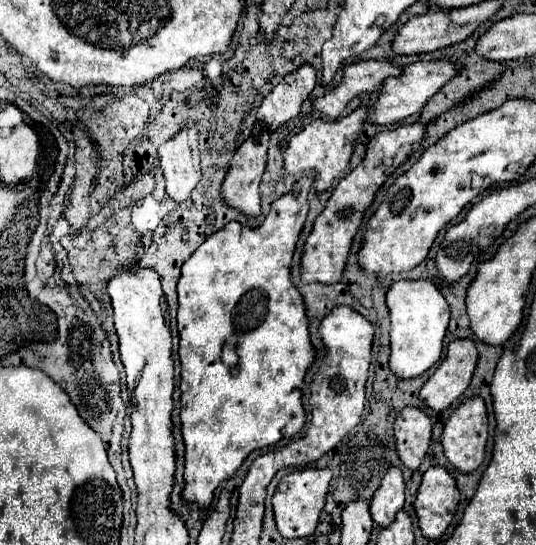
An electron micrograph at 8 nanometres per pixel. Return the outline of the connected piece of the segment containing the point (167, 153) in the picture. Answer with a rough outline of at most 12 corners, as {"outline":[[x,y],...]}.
{"outline":[[197,123],[159,147],[167,195],[187,199],[201,179]]}

